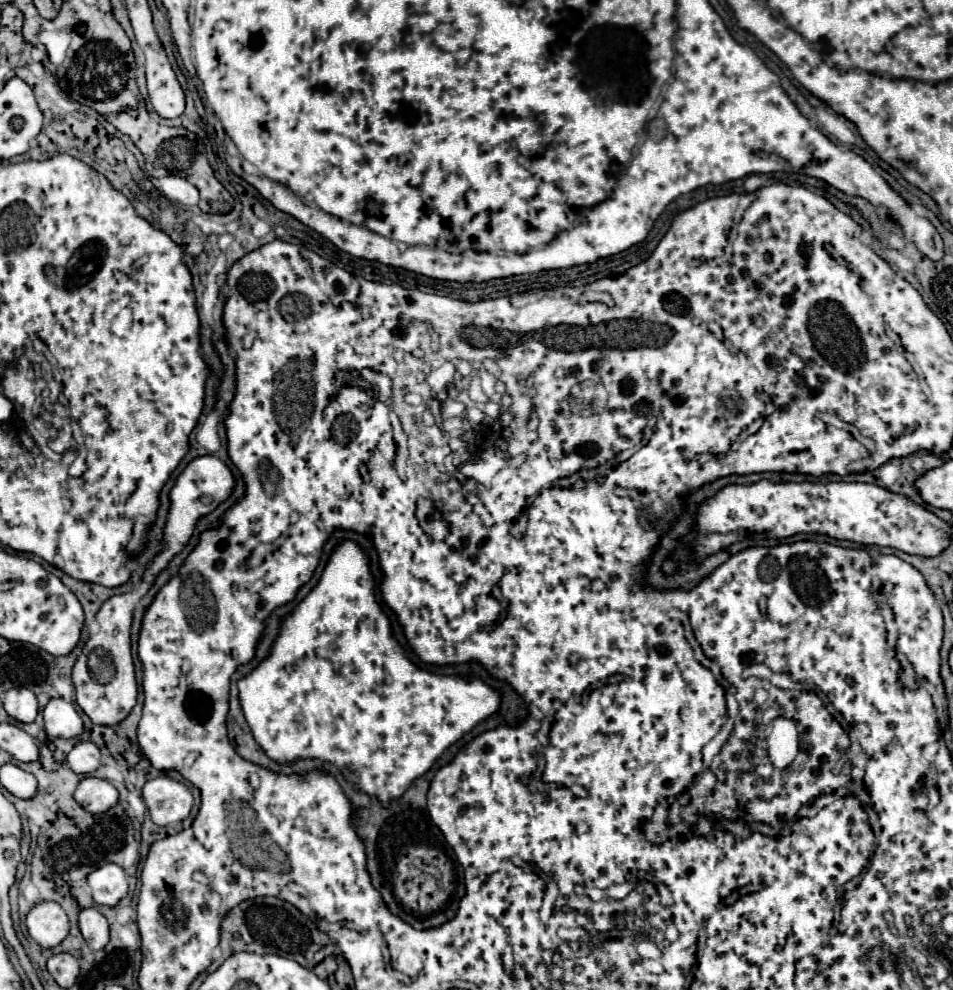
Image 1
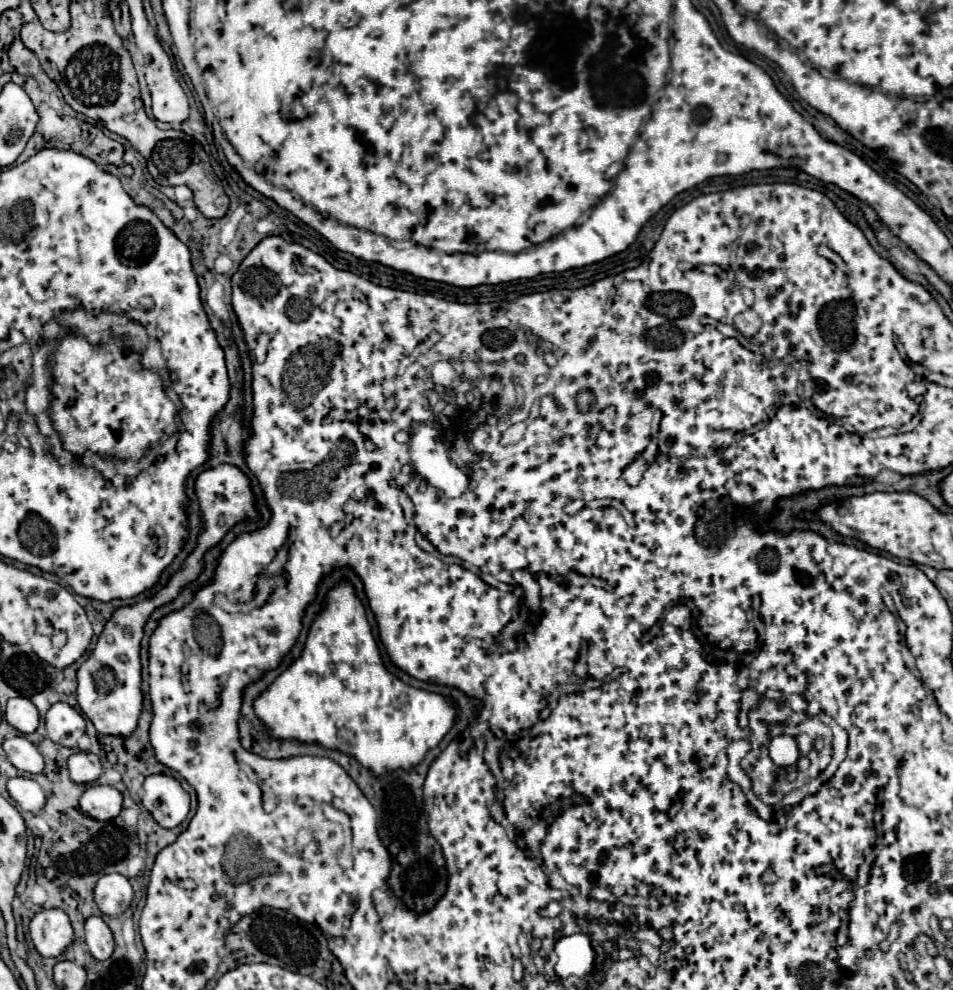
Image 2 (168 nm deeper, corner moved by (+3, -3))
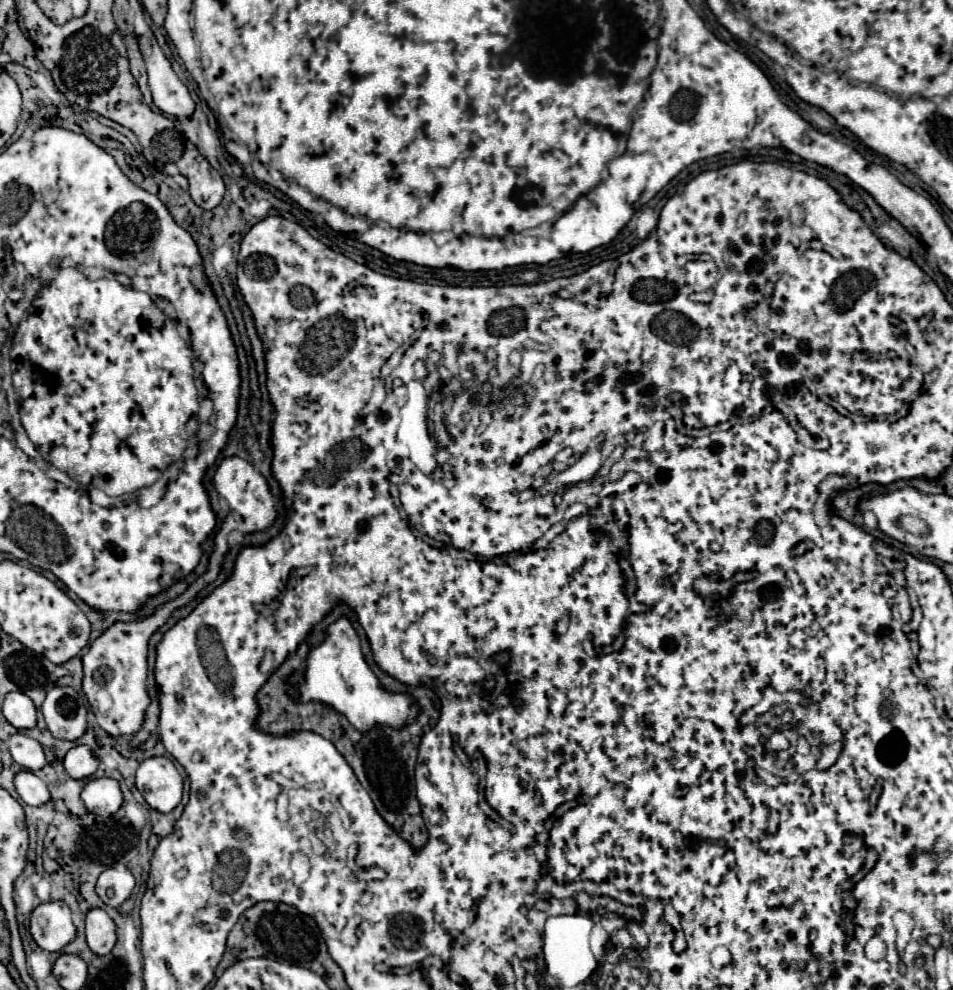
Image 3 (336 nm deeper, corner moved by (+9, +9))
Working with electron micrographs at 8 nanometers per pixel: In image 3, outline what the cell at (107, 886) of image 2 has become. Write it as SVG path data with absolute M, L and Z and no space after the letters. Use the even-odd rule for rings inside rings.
M117 864L117 866L111 866L107 868L105 872L99 874L99 880L97 880L97 896L107 904L107 906L121 906L133 892L135 888L135 878L133 874Z

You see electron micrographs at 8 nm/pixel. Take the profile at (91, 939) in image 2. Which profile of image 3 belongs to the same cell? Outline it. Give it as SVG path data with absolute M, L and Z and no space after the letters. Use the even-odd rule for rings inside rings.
M93 908L85 918L85 934L87 944L97 956L105 956L111 952L115 944L115 924L101 908Z

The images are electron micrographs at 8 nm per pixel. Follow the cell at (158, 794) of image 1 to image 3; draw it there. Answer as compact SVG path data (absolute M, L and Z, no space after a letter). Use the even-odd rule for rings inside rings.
M153 756L141 762L135 786L145 802L159 812L171 812L181 802L183 778L169 758Z

